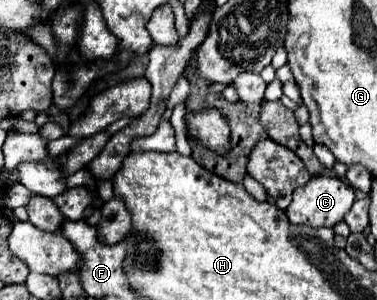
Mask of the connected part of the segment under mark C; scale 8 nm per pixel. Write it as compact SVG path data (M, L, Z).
M315 175L307 183L307 187L299 187L299 191L295 191L291 205L287 207L287 217L293 225L309 225L315 229L335 227L345 219L353 201L355 201L355 191L351 185L333 175Z

